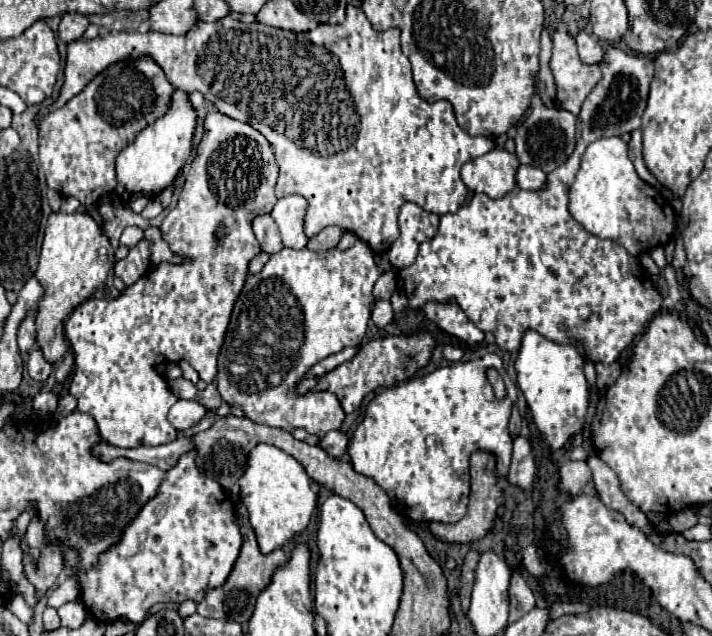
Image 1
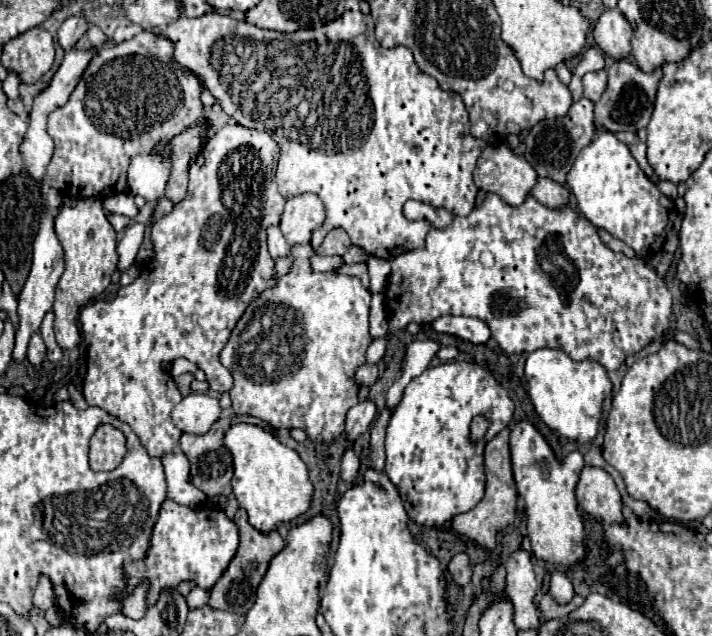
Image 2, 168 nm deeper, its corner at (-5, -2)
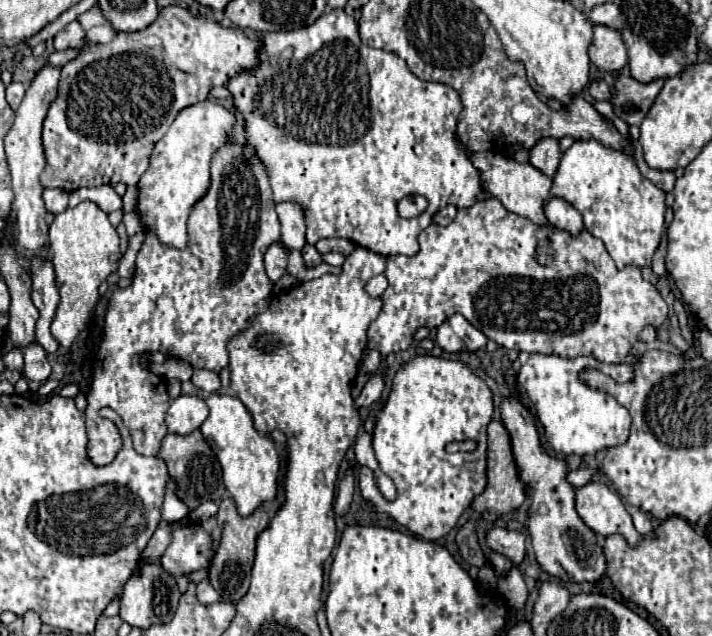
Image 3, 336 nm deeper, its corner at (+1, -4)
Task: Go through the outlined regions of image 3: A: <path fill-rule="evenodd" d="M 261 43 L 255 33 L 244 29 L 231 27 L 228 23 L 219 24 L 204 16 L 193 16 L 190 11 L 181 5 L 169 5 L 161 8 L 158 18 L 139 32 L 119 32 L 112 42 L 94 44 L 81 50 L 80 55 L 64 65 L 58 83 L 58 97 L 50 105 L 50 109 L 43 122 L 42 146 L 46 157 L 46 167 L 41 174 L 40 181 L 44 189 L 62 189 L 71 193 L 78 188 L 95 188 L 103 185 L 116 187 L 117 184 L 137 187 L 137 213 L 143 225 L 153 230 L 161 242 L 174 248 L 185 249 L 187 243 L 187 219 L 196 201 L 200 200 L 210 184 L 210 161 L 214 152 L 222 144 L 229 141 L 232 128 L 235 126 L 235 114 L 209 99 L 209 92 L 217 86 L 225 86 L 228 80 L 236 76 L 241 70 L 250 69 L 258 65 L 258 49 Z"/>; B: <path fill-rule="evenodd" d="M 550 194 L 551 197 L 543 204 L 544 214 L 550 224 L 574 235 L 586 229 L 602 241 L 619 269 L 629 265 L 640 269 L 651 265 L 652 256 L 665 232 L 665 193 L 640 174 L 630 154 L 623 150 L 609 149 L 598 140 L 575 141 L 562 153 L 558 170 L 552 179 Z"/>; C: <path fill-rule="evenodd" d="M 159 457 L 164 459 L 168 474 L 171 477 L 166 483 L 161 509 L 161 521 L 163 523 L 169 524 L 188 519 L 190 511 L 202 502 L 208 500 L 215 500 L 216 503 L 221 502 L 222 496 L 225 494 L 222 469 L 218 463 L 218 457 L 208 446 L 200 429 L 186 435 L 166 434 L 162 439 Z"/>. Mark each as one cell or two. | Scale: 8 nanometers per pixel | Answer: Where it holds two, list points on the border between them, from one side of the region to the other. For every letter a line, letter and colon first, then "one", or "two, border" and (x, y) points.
A: two, border (208, 99), (187, 106), (174, 118), (153, 146), (149, 165), (137, 181), (137, 187)
B: two, border (551, 196), (565, 199), (581, 215), (584, 228)
C: two, border (171, 476), (177, 483), (177, 495), (191, 509)

